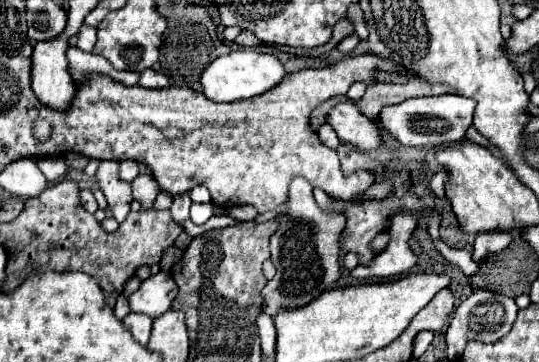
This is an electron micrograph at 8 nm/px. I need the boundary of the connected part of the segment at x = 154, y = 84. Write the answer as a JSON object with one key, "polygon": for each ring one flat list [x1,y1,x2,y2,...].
{"polygon":[[145,70,141,74,141,80,139,80,139,86,145,86,145,88,167,88,169,86,169,80,167,76,155,72,155,70]]}

